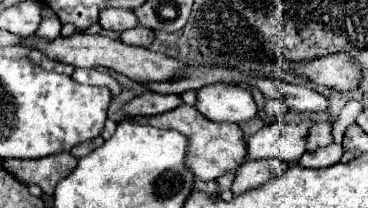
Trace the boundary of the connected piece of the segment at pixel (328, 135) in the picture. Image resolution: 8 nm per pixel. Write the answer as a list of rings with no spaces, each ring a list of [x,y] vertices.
[[[320,122],[320,124],[314,124],[314,128],[310,130],[310,136],[306,140],[306,150],[312,152],[320,146],[328,146],[332,144],[332,126],[330,122]]]

